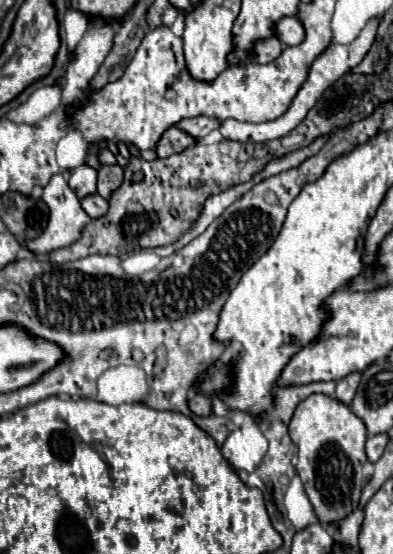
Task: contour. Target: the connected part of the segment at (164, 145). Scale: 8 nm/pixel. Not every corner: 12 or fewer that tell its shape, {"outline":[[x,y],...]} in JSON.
{"outline":[[168,128],[156,142],[158,158],[194,144],[180,128]]}

